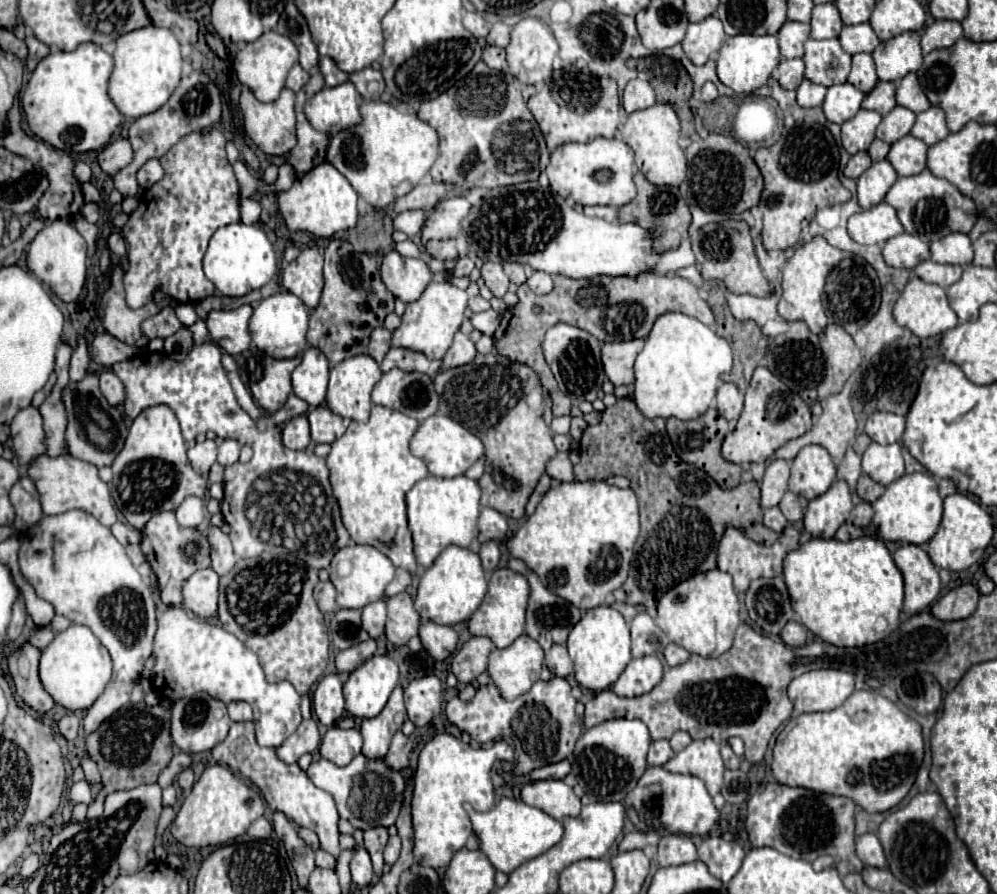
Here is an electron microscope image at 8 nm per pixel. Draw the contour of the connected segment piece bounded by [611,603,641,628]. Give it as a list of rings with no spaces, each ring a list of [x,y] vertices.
[[[614,603],[611,606],[612,608],[614,608],[614,610],[618,610],[618,612],[622,614],[624,622],[628,624],[628,628],[630,628],[632,620],[636,618],[636,614],[640,614],[641,612],[641,605],[632,606],[632,605]]]

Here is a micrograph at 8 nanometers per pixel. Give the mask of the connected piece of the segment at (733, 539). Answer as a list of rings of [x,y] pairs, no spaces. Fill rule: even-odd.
[[[788,524],[784,528],[784,532],[780,534],[780,538],[772,546],[766,548],[766,546],[760,546],[760,544],[748,540],[740,530],[726,528],[726,532],[718,544],[718,568],[732,576],[736,592],[746,592],[750,582],[764,576],[764,572],[766,572],[766,576],[780,576],[782,574],[782,560],[790,548],[798,546],[798,538],[800,538],[800,532]]]

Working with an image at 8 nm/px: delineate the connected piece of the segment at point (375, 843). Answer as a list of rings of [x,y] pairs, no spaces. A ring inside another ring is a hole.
[[[376,826],[376,828],[370,828],[364,832],[364,844],[362,846],[368,850],[372,864],[374,864],[374,872],[378,876],[382,874],[382,866],[384,866],[382,850],[384,850],[386,842],[388,842],[388,830],[382,826]]]

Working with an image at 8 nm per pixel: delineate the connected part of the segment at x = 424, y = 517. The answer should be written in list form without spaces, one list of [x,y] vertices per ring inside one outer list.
[[[426,476],[416,482],[406,494],[408,524],[414,538],[414,554],[420,566],[428,568],[434,558],[450,544],[468,548],[476,534],[476,520],[480,514],[480,486],[466,476],[438,478]]]

